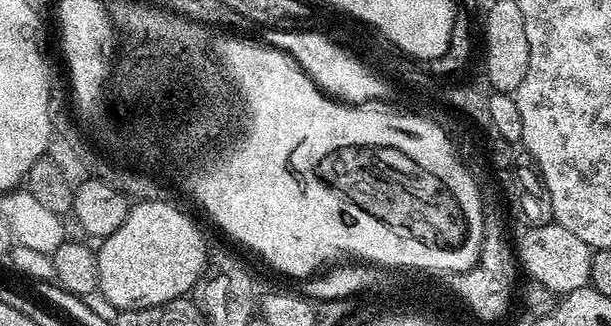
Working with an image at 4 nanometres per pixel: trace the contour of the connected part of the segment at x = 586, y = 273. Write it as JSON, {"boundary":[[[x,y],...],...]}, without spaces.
{"boundary":[[[554,223],[533,225],[526,231],[528,233],[517,241],[517,261],[530,280],[545,283],[545,287],[549,287],[549,291],[556,295],[588,288],[593,254],[591,246],[577,239],[573,231],[565,231],[565,227]]]}

